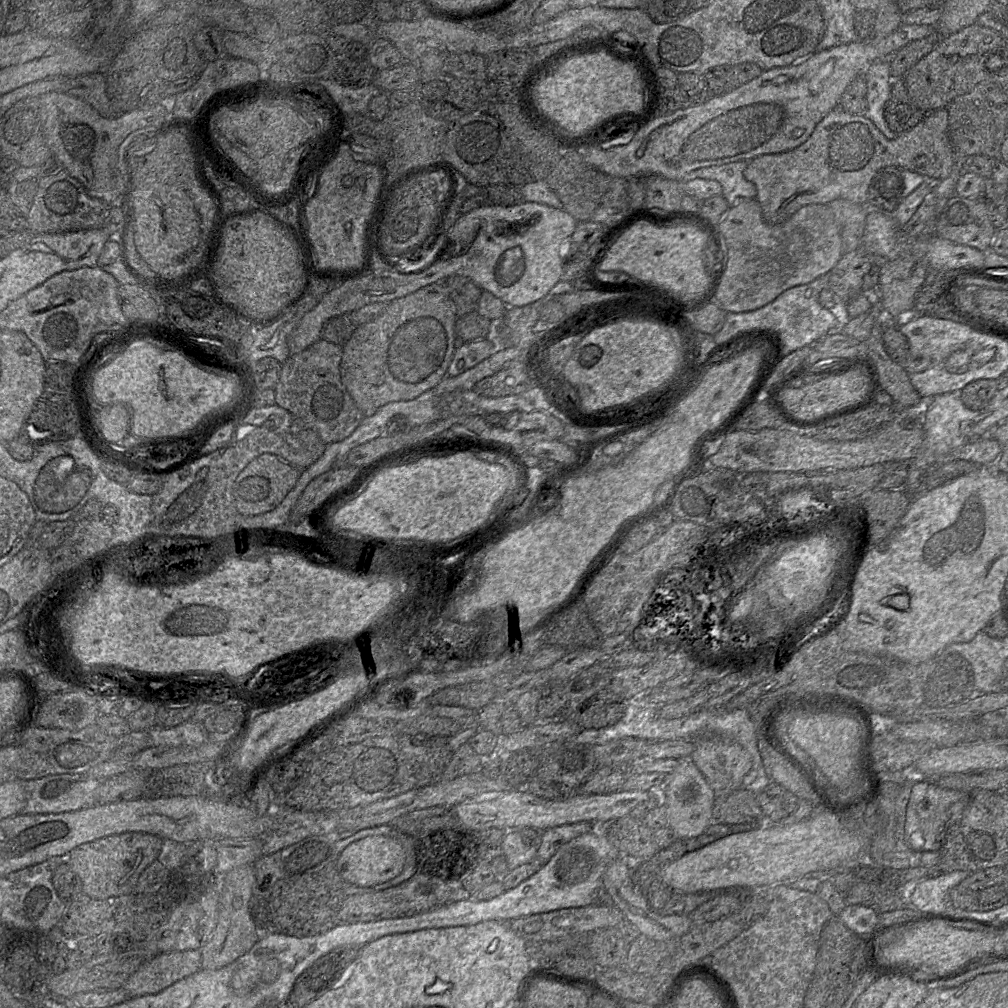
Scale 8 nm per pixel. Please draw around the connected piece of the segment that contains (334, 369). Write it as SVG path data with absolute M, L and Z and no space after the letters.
M320 339L301 353L291 355L282 364L280 377L274 387L276 405L301 419L325 444L346 439L364 418L341 381L342 347Z

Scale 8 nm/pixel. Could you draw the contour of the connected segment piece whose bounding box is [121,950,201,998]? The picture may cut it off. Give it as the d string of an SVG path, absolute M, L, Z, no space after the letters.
M200 950L161 953L143 963L121 988L130 998L157 994L200 969Z

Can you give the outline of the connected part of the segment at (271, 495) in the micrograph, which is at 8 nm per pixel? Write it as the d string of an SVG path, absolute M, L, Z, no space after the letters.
M264 453L253 459L238 475L233 492L235 506L242 515L258 515L275 509L293 489L301 469L289 464L278 456Z

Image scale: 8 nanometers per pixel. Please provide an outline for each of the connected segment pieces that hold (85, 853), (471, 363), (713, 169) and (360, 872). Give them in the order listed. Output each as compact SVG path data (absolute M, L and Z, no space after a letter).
M124 832L83 843L72 849L65 861L80 879L83 893L94 900L104 900L134 893L140 874L158 858L163 843L154 834Z
M479 339L465 343L457 348L448 368L447 376L458 376L475 367L495 352L495 346L488 339Z
M740 160L720 166L710 166L695 169L689 178L716 180L722 186L722 196L729 206L743 200L755 199L756 187L743 176L747 161Z
M369 836L348 845L337 858L337 871L343 881L359 887L372 887L398 876L405 865L406 853L396 837Z

